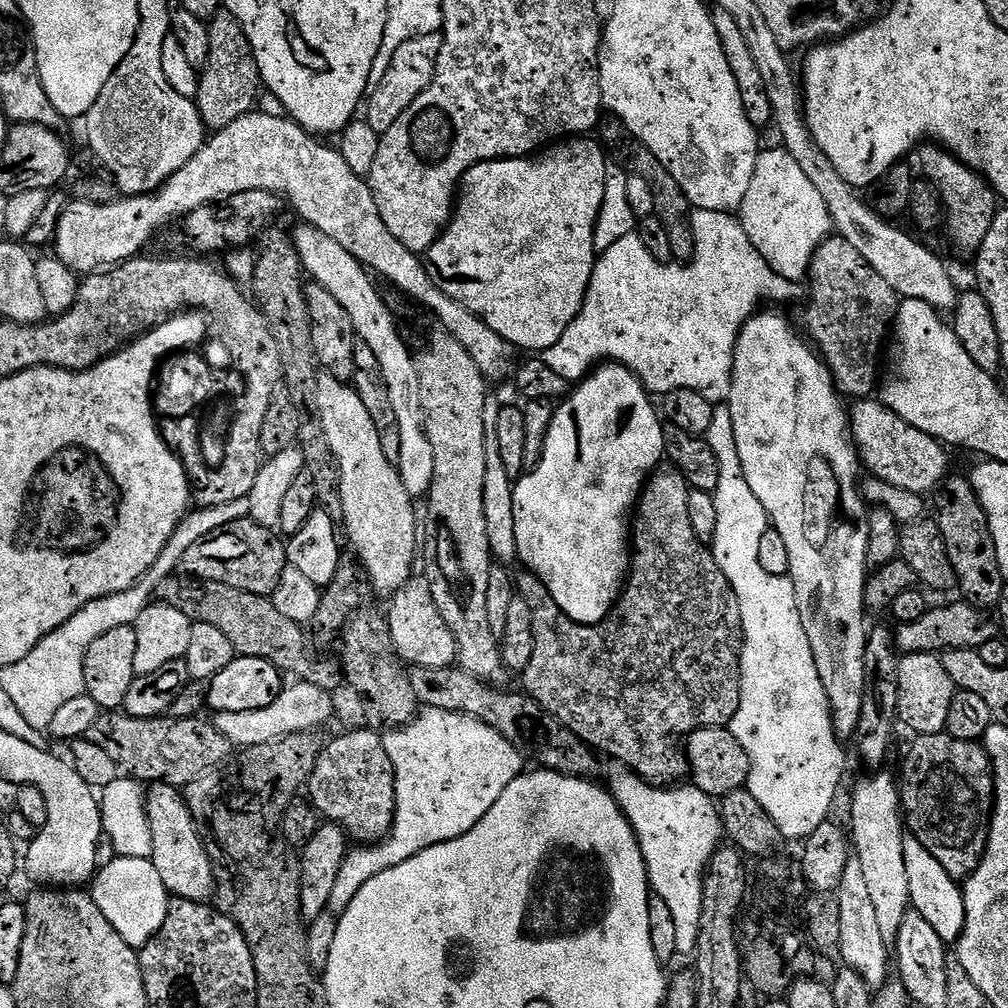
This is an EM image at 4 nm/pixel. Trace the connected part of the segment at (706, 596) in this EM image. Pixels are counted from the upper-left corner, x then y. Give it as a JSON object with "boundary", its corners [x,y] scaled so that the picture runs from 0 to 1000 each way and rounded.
{"boundary":[[[659,458],[643,473],[643,479],[639,481],[629,505],[629,519],[625,524],[625,566],[615,594],[607,600],[603,612],[595,619],[569,617],[557,605],[554,597],[550,597],[546,585],[542,585],[542,581],[532,570],[523,565],[517,568],[517,571],[513,570],[510,575],[512,586],[520,594],[522,601],[526,601],[526,614],[530,617],[530,650],[526,652],[526,661],[522,661],[518,668],[519,686],[553,716],[563,720],[584,742],[600,751],[608,750],[612,759],[624,762],[643,777],[667,780],[674,775],[671,774],[674,770],[682,771],[685,766],[683,752],[677,745],[677,734],[671,730],[682,732],[694,722],[717,722],[725,719],[734,699],[734,654],[738,644],[738,626],[732,589],[724,581],[720,569],[716,569],[710,555],[706,553],[705,543],[698,540],[692,534],[692,530],[688,530],[688,521],[685,518],[685,485],[679,471],[671,465],[670,460]]]}

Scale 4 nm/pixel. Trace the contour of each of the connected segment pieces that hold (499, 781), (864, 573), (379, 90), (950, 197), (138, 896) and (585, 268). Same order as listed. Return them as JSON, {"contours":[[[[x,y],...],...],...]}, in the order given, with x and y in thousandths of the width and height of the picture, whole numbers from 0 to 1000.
{"contours":[[[[421,702],[420,705],[400,722],[390,722],[380,727],[383,748],[387,748],[387,756],[391,756],[393,769],[393,811],[389,816],[389,826],[368,839],[353,839],[346,844],[339,855],[339,863],[331,874],[331,884],[327,886],[326,902],[330,906],[342,905],[351,895],[351,887],[367,875],[367,871],[375,871],[379,863],[387,863],[403,851],[411,851],[421,841],[435,839],[438,835],[446,835],[462,823],[470,823],[478,812],[482,812],[482,804],[498,792],[498,784],[510,776],[522,762],[521,747],[506,737],[494,724],[482,720],[482,716],[471,714],[458,708],[450,708],[434,702]]],[[[756,310],[747,312],[738,321],[738,325],[730,337],[726,386],[720,404],[724,407],[728,419],[728,438],[732,442],[732,454],[736,458],[736,470],[740,470],[740,478],[744,478],[744,486],[748,486],[752,498],[756,498],[765,523],[769,524],[772,530],[776,530],[776,539],[780,542],[780,547],[784,549],[782,571],[788,581],[792,609],[796,613],[796,625],[800,625],[800,633],[804,633],[804,645],[808,645],[808,661],[812,661],[812,673],[815,673],[815,685],[819,685],[819,692],[823,696],[825,719],[830,730],[845,732],[848,731],[852,713],[855,712],[855,692],[859,688],[859,637],[862,629],[862,624],[857,623],[857,615],[859,616],[857,576],[863,567],[861,558],[861,509],[863,504],[857,498],[855,484],[851,479],[854,475],[855,457],[845,436],[842,406],[839,401],[837,405],[836,399],[838,400],[838,398],[825,376],[825,369],[817,360],[813,350],[810,348],[805,340],[800,339],[795,330],[795,334],[790,330],[789,323],[780,314],[773,313],[770,310]]],[[[437,32],[407,38],[407,42],[399,42],[399,46],[395,46],[395,50],[384,57],[385,68],[378,73],[377,80],[375,75],[371,86],[364,92],[363,106],[359,111],[360,118],[364,119],[367,125],[371,125],[373,131],[379,133],[387,129],[387,125],[395,121],[403,105],[407,105],[407,101],[411,101],[411,97],[415,97],[415,93],[419,93],[423,85],[427,85],[439,41],[440,37]]],[[[928,141],[914,142],[908,148],[907,155],[913,158],[912,174],[923,181],[933,196],[935,210],[938,215],[938,226],[940,222],[940,234],[948,241],[949,248],[961,252],[971,250],[978,232],[982,232],[982,224],[986,224],[986,216],[990,209],[987,188],[971,171],[955,163],[940,148]]],[[[115,849],[107,858],[96,864],[89,877],[89,888],[97,895],[97,903],[105,907],[105,915],[125,931],[125,935],[136,942],[143,940],[153,927],[165,915],[169,887],[161,879],[161,870],[153,863],[150,853]]],[[[561,137],[539,148],[535,153],[529,153],[523,157],[505,157],[502,159],[478,159],[465,169],[454,184],[456,195],[452,198],[452,211],[447,211],[444,224],[436,236],[427,244],[423,251],[425,271],[435,284],[446,296],[450,296],[458,304],[462,304],[470,312],[474,312],[498,335],[502,335],[513,346],[525,345],[525,350],[539,351],[543,349],[554,335],[569,319],[569,315],[579,303],[579,297],[583,291],[583,285],[587,279],[587,269],[593,257],[593,251],[589,244],[589,224],[593,220],[593,208],[597,208],[597,192],[601,192],[601,151],[590,138],[587,137]]]]}

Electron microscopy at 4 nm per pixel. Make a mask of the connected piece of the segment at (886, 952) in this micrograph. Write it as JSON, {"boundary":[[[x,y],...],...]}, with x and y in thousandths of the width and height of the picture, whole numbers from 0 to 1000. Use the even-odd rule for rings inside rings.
{"boundary":[[[842,852],[839,867],[831,882],[831,899],[835,931],[833,932],[833,952],[840,959],[846,960],[867,982],[872,982],[882,975],[881,954],[883,958],[883,938],[875,931],[871,923],[871,911],[867,904],[867,894],[863,891],[863,882],[855,867],[853,854]]]}

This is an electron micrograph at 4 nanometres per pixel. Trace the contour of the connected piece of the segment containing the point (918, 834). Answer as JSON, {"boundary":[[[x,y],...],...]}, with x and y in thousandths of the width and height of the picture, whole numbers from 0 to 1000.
{"boundary":[[[932,726],[926,730],[909,730],[906,735],[905,743],[902,744],[901,751],[897,754],[897,767],[892,767],[891,770],[895,809],[899,814],[900,824],[907,831],[911,831],[911,835],[915,835],[915,839],[919,839],[919,843],[923,843],[923,847],[927,847],[927,851],[931,851],[931,856],[935,858],[935,863],[938,863],[938,867],[942,867],[944,872],[949,875],[955,875],[970,863],[980,838],[980,822],[984,815],[984,804],[988,796],[988,773],[984,770],[984,754],[981,752],[975,737],[967,734],[951,734],[937,726]]]}

